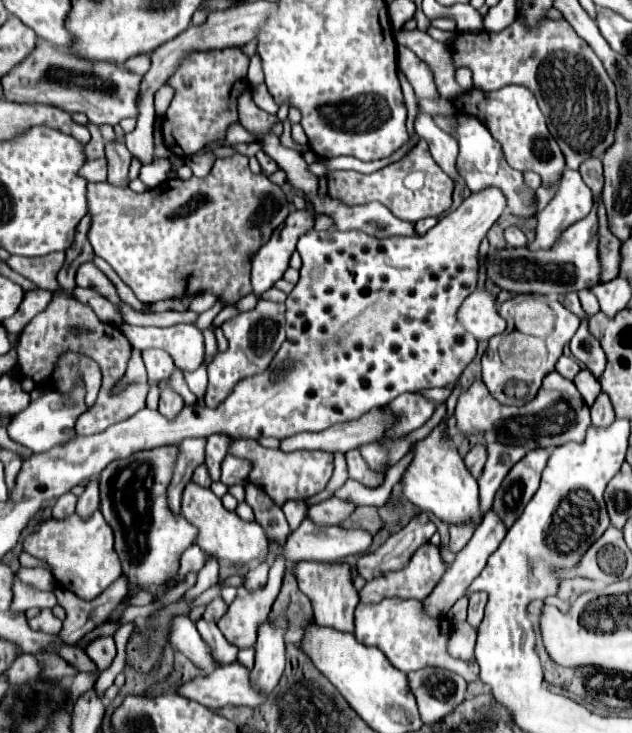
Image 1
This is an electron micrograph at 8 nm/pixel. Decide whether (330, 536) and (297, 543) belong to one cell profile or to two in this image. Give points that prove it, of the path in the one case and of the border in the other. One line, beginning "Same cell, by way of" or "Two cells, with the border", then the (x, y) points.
Same cell, by way of (313, 542)

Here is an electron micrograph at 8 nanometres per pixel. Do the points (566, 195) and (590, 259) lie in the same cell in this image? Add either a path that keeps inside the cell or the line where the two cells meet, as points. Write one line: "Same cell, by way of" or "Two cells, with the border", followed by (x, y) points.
Two cells, with the border (556, 245), (558, 241), (561, 241), (564, 231), (570, 225), (580, 221), (580, 219), (583, 219), (590, 213), (593, 205), (593, 194)

